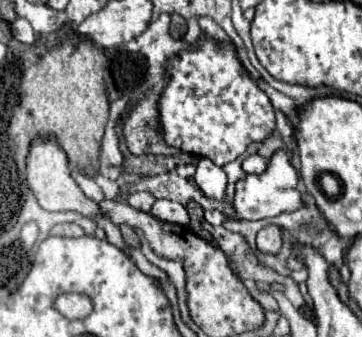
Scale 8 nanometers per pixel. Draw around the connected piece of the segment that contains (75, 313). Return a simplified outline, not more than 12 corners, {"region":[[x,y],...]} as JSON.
{"region":[[64,293],[54,307],[68,319],[92,313],[84,293]]}

